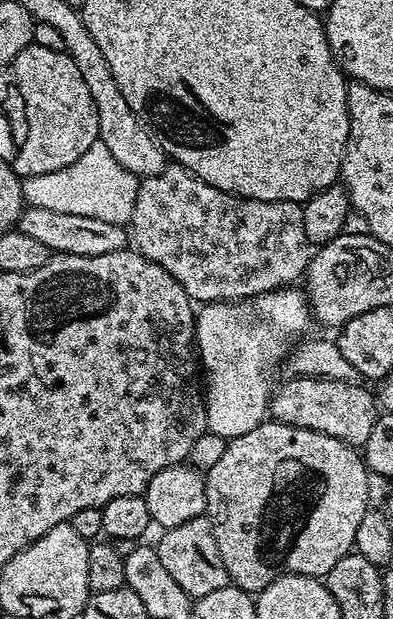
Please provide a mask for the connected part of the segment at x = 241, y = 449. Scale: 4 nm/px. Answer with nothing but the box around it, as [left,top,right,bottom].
[204,422,371,594]

